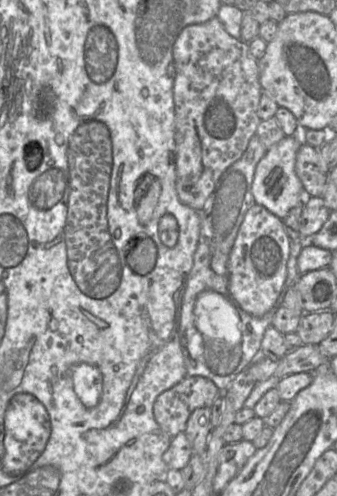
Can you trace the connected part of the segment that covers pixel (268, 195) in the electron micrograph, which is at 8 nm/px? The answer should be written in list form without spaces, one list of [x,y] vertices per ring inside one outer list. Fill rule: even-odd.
[[[301,133],[285,136],[267,150],[255,169],[251,188],[254,201],[280,219],[284,219],[299,203],[305,205],[306,191],[296,173],[297,152],[303,143]]]

